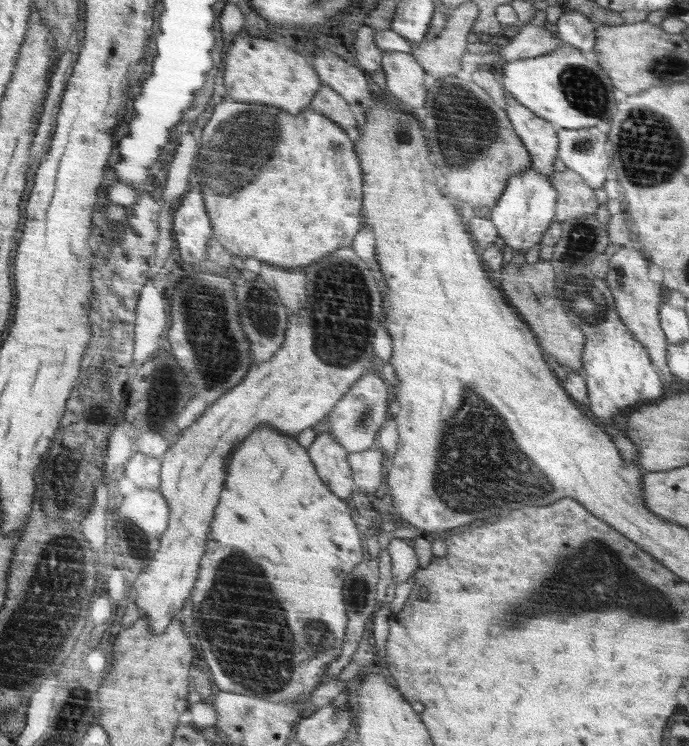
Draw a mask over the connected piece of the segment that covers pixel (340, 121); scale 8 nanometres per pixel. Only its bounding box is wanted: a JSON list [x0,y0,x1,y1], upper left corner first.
[309,85,354,130]

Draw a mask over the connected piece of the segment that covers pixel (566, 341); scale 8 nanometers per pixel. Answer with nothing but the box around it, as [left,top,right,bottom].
[497,261,587,370]

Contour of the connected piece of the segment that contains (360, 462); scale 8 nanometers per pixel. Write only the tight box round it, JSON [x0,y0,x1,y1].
[347,448,386,494]

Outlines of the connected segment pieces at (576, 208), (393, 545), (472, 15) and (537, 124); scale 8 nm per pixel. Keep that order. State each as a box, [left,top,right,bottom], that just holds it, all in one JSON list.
[[550,169,599,222],[387,538,419,585],[411,2,479,78],[505,88,559,174]]

